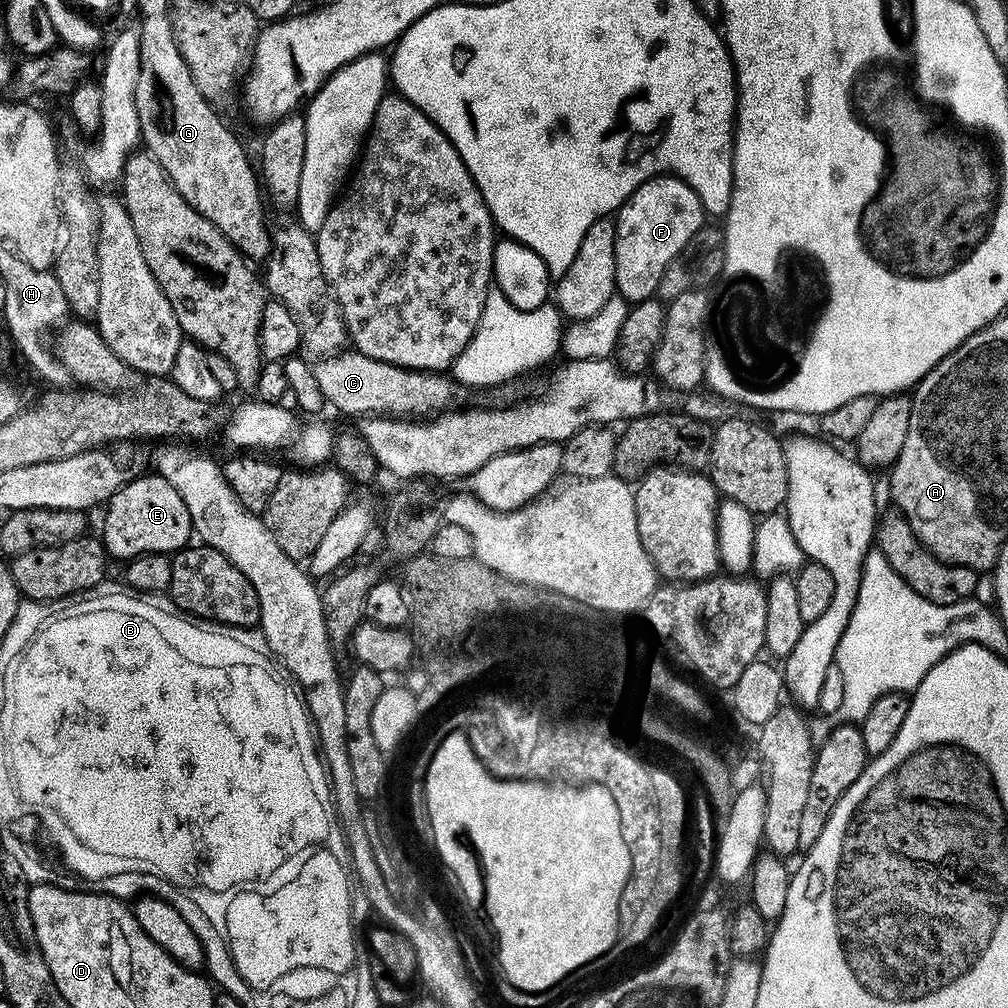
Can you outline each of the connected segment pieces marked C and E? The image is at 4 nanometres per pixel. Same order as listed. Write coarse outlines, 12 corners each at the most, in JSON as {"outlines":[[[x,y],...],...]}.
{"outlines":[[[355,350],[317,359],[327,403],[348,416],[428,418],[453,381]],[[129,479],[104,508],[104,551],[119,562],[175,554],[194,536],[174,486]]]}

